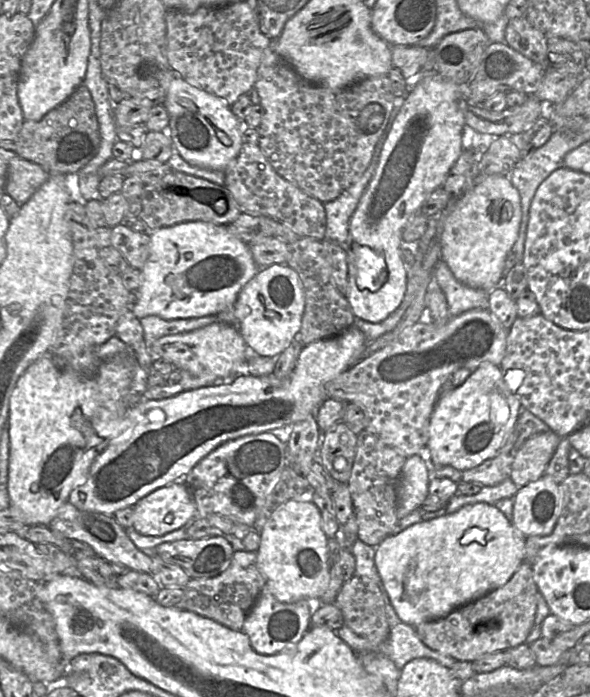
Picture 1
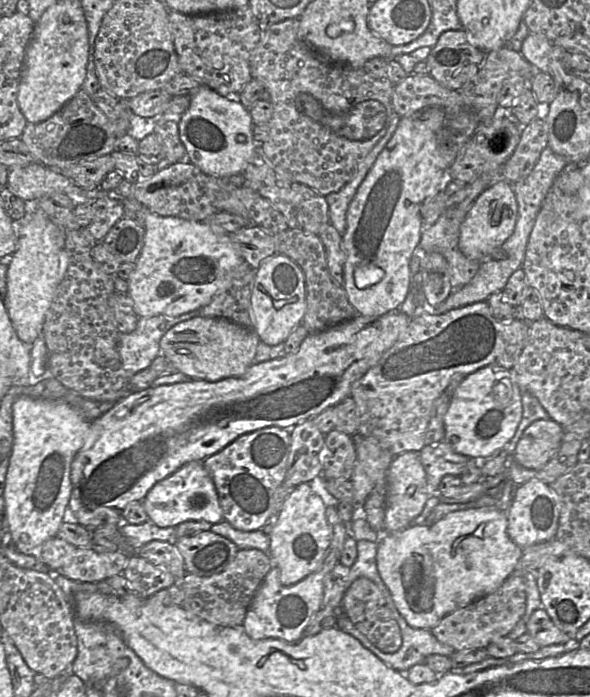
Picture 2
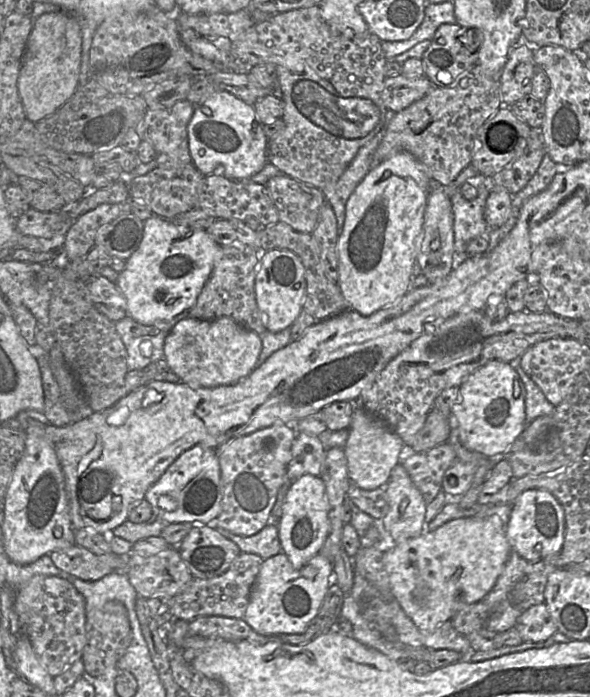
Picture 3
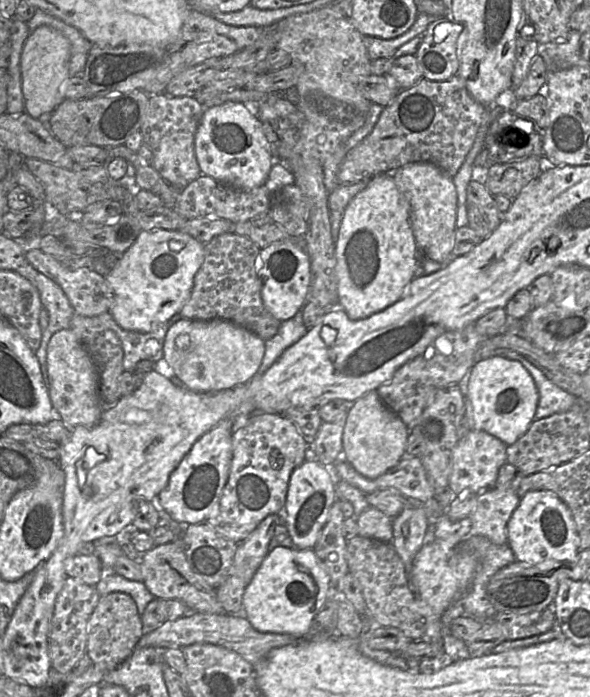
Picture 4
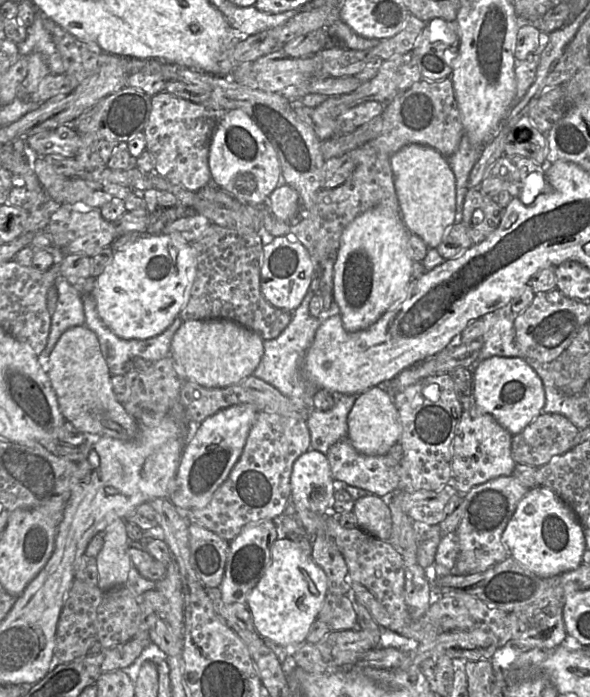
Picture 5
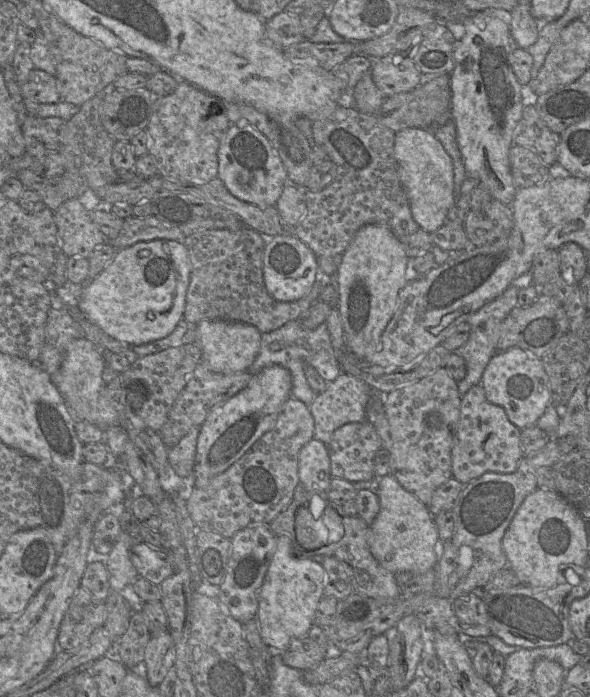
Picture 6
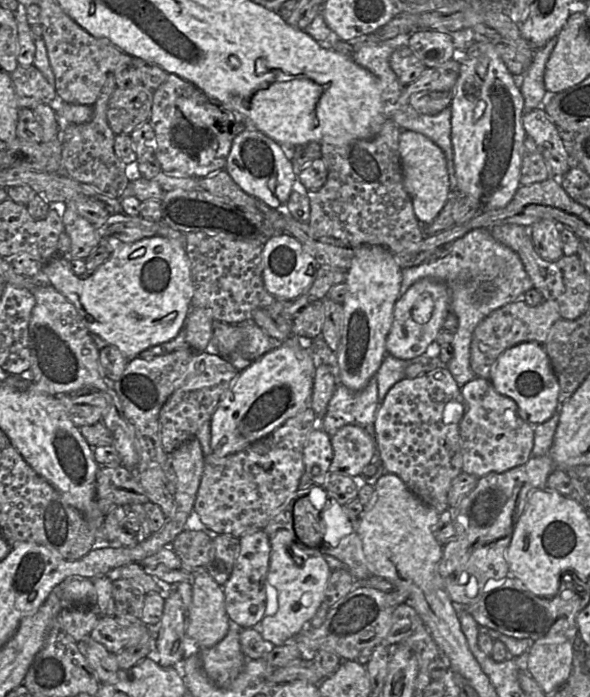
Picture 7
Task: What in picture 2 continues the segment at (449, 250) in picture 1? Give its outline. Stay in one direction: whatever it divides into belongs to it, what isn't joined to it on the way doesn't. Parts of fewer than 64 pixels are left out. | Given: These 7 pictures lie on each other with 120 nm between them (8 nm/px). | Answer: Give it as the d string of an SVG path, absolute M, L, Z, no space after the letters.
M497 179L474 201L459 227L459 249L472 260L486 259L513 233L518 216L518 204L513 185Z

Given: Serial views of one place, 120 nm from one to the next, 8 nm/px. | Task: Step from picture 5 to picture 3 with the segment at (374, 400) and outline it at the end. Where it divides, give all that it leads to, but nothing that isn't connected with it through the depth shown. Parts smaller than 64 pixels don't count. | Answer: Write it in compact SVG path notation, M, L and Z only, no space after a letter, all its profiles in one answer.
M347 400L347 401L352 401L354 403L354 412L352 415L352 420L351 420L350 426L348 428L348 431L349 431L348 439L346 441L345 446L343 447L345 457L347 460L349 479L350 479L351 483L354 483L359 488L362 488L365 490L373 490L373 489L376 489L378 487L385 486L385 484L387 483L387 481L390 477L390 472L392 471L394 466L404 459L406 452L414 452L414 451L411 450L411 447L405 447L402 439L396 433L394 433L389 427L387 427L381 420L370 415L364 409L362 409L358 404L358 400Z

